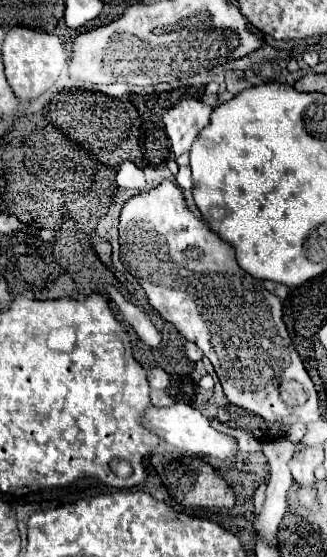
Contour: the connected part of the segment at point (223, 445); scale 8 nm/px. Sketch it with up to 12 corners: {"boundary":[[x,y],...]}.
{"boundary":[[187,403],[151,405],[143,425],[165,443],[221,461],[235,439]]}

